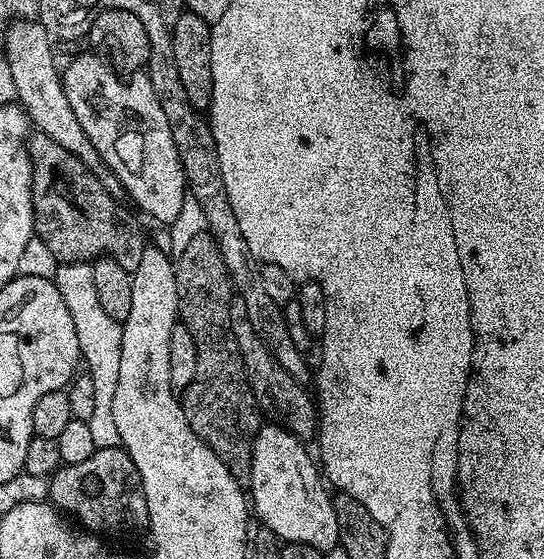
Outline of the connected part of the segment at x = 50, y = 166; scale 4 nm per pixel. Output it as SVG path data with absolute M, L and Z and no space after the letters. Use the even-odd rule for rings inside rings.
M30 134L27 146L33 160L33 229L51 249L58 264L89 263L110 255L130 273L137 268L147 240L141 236L140 225L133 220L134 212L117 203L121 201L101 184L100 178L79 157L51 141L51 137Z

